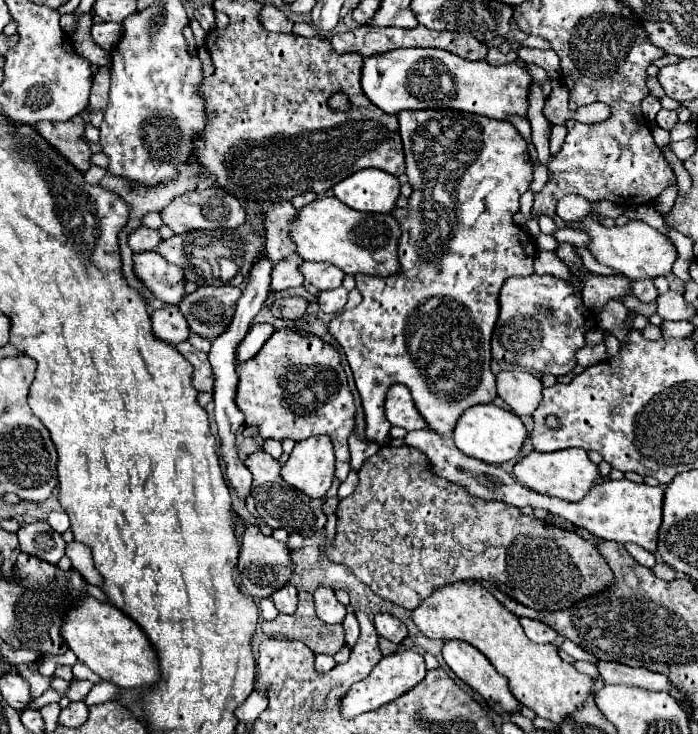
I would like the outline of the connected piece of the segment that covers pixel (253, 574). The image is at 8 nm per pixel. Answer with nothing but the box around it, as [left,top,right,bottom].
[239,525,295,597]

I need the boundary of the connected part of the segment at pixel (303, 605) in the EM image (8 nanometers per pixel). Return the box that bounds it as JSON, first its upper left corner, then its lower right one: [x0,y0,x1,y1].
[261,593,345,655]

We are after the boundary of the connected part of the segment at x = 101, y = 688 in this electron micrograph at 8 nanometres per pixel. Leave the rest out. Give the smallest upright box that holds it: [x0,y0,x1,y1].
[85,681,119,705]

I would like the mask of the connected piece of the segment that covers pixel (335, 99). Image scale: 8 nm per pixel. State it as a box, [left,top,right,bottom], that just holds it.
[329,91,351,113]

